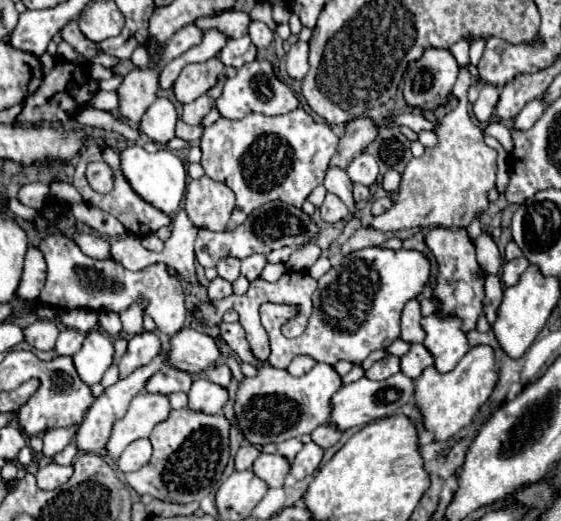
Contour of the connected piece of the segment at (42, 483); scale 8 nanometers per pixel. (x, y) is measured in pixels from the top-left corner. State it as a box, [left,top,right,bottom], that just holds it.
[35,462,73,490]

